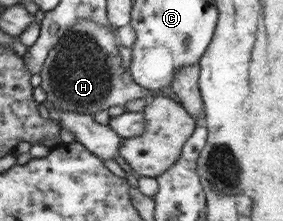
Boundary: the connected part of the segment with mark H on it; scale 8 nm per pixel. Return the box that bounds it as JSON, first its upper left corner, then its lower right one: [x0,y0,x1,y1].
[41,18,160,115]

